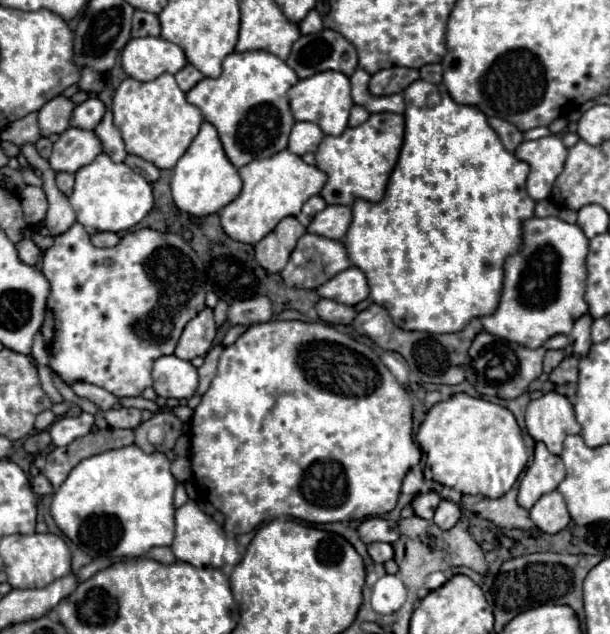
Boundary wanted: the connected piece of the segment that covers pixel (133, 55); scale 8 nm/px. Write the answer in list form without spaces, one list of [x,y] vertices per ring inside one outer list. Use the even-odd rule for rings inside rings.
[[[131,38],[121,54],[123,70],[141,82],[155,80],[169,72],[175,74],[187,64],[183,50],[163,38]]]

